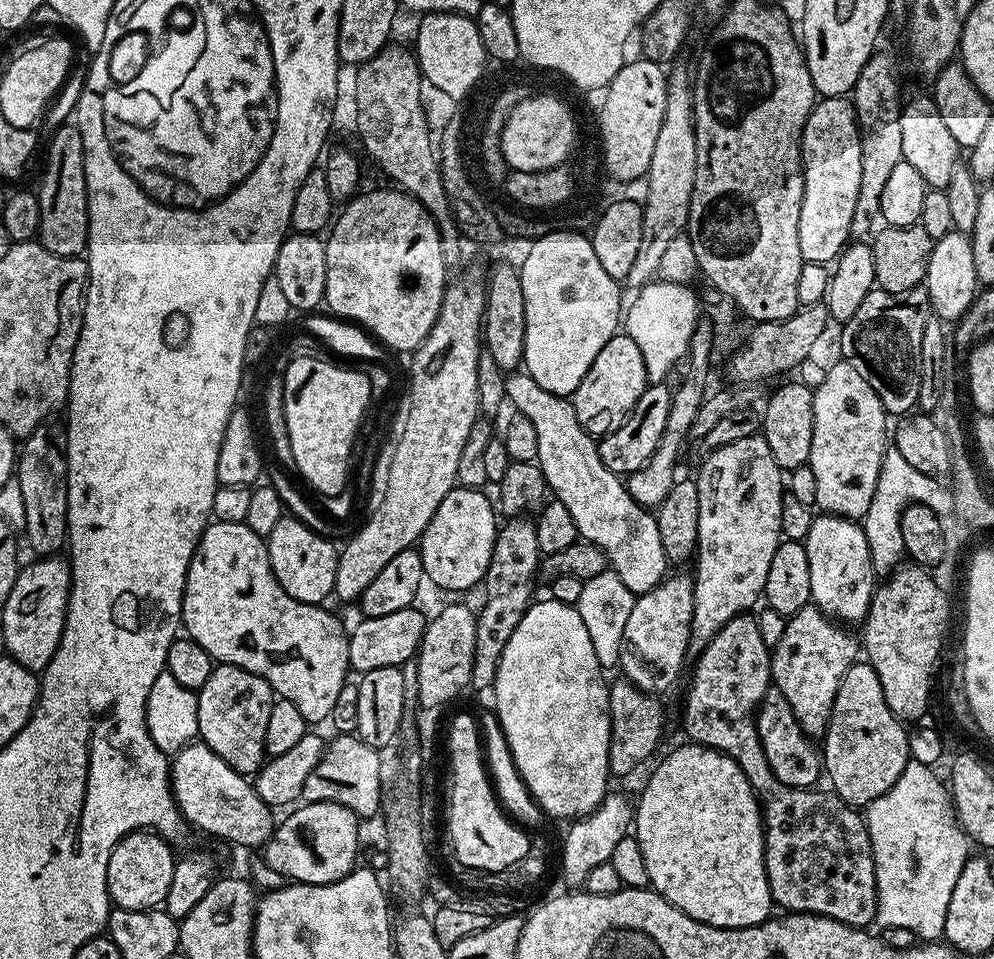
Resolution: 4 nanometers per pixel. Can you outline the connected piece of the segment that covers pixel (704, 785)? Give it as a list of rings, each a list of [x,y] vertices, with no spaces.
[[[684,742],[653,770],[640,792],[640,801],[634,804],[634,835],[642,846],[642,858],[646,858],[649,885],[698,923],[745,928],[773,915],[774,901],[764,865],[762,804],[746,774],[718,750]]]

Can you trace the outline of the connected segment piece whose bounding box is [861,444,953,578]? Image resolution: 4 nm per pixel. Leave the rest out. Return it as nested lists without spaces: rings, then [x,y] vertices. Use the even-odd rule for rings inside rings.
[[[889,445],[883,456],[882,466],[879,467],[878,483],[870,500],[870,509],[866,510],[861,525],[870,550],[872,570],[877,577],[886,578],[905,559],[905,542],[901,530],[901,515],[905,506],[918,503],[930,506],[930,510],[938,513],[939,510],[944,510],[944,504],[953,504],[951,489],[940,482],[937,477],[924,475],[920,470],[914,469],[895,445]]]

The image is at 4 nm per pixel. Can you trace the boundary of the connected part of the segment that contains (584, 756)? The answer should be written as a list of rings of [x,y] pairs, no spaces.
[[[551,598],[535,601],[526,609],[497,666],[494,713],[517,772],[541,813],[548,815],[549,812],[563,822],[589,816],[610,792],[612,715],[608,697],[610,684],[604,681],[603,675],[604,669],[596,658],[592,639],[577,607]]]

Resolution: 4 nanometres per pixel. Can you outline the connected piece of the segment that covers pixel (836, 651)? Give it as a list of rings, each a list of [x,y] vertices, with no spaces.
[[[810,602],[787,617],[782,638],[770,650],[773,685],[786,697],[786,702],[790,702],[790,710],[794,710],[794,718],[798,718],[807,736],[823,737],[834,698],[838,698],[838,686],[842,686],[848,667],[857,663],[861,655],[861,641],[857,637],[855,640],[847,631],[851,632]]]

